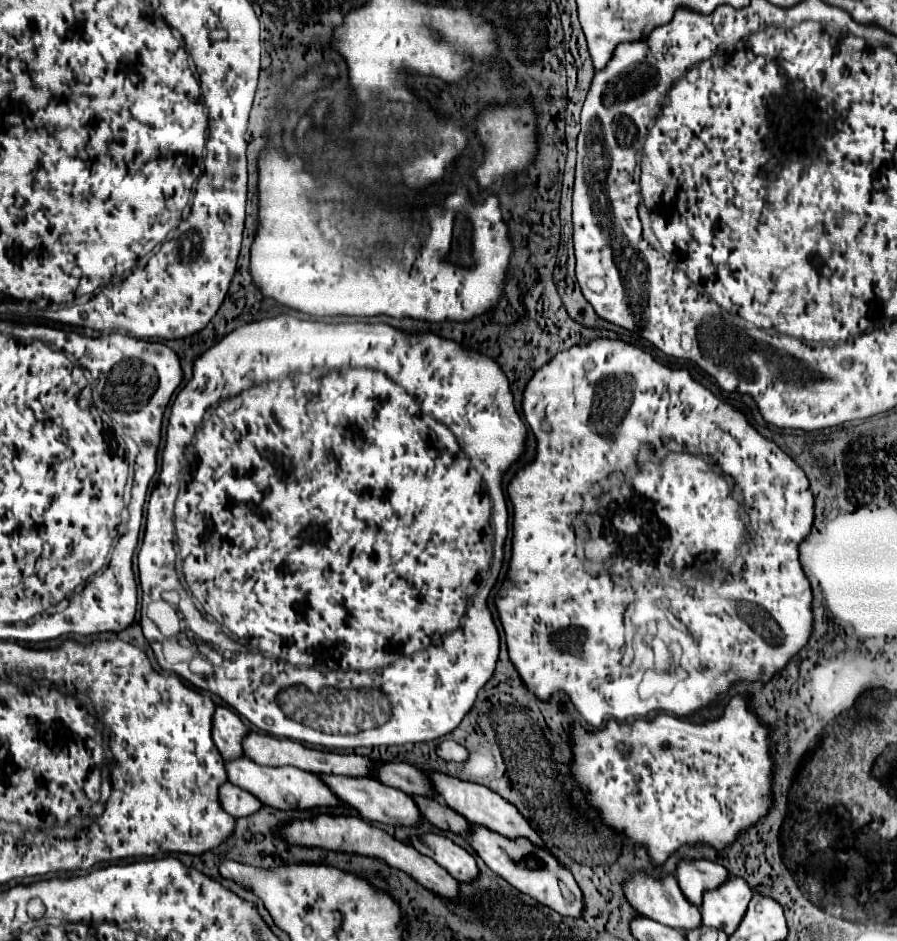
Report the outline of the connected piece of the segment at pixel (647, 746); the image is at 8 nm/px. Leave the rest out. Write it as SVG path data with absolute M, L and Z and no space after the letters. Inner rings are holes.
M733 697L725 709L723 709L723 715L717 717L717 719L709 719L705 723L691 723L691 721L685 721L685 719L679 719L679 717L673 717L673 715L667 715L667 713L659 713L655 715L655 719L647 721L647 719L637 719L633 723L619 723L619 721L607 721L607 725L603 729L597 729L597 731L587 731L579 721L575 721L571 725L571 731L569 731L569 737L571 737L571 761L573 761L573 767L571 767L571 777L573 781L583 789L589 791L589 805L591 809L597 811L599 819L603 821L605 827L613 829L615 833L621 833L625 835L631 845L639 845L639 847L645 847L649 859L651 859L651 865L655 869L659 869L669 855L673 855L675 851L679 851L681 847L689 845L709 845L713 849L725 849L727 845L733 845L735 839L739 837L739 833L751 829L757 825L757 821L761 817L765 817L773 805L773 791L771 791L771 781L773 781L773 767L775 767L775 761L771 757L771 745L769 745L769 733L767 733L767 727L759 723L759 717L755 713L751 713L747 709L747 703L743 697Z

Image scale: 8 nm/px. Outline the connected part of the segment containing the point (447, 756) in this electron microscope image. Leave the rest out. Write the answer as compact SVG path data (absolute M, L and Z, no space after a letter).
M451 739L441 741L441 745L439 745L439 749L437 749L437 755L439 755L441 759L445 759L445 761L467 761L467 757L469 757L467 749L465 749L463 745L451 741Z

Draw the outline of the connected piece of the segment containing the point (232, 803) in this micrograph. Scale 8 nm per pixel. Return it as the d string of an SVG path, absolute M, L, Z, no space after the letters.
M229 781L219 789L219 801L223 809L233 817L247 817L263 807L263 803L255 795L237 785L231 785Z

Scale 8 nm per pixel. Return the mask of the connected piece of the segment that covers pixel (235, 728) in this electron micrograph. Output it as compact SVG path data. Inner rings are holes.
M217 707L213 717L213 741L225 761L243 757L243 739L249 729L245 723L227 707Z

